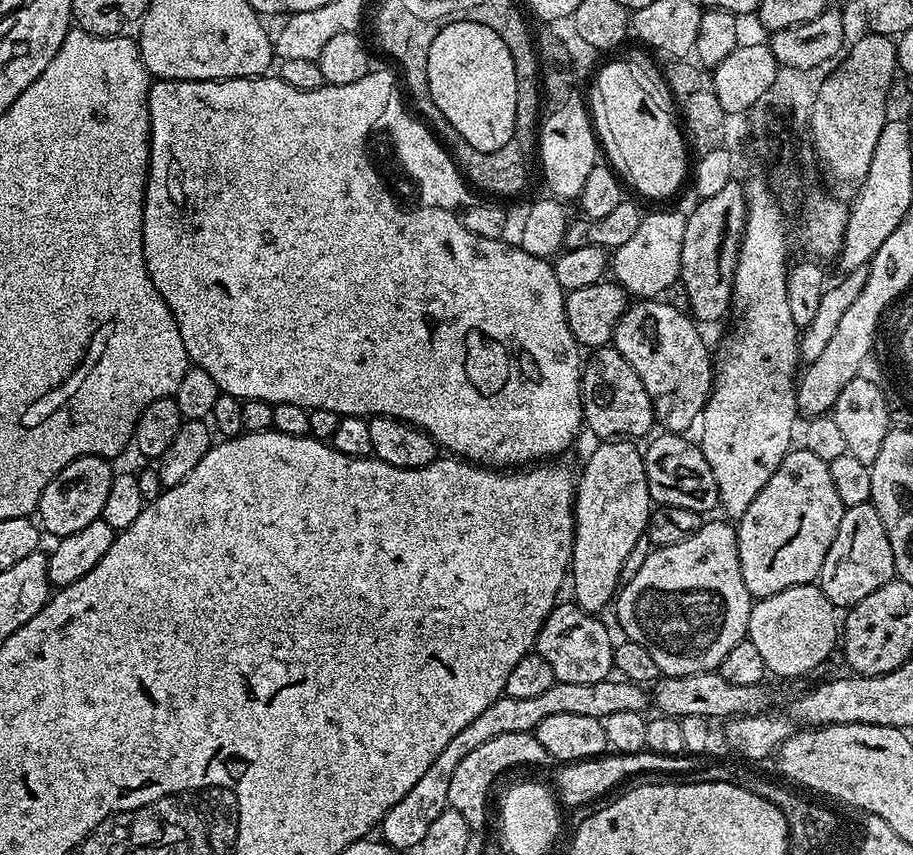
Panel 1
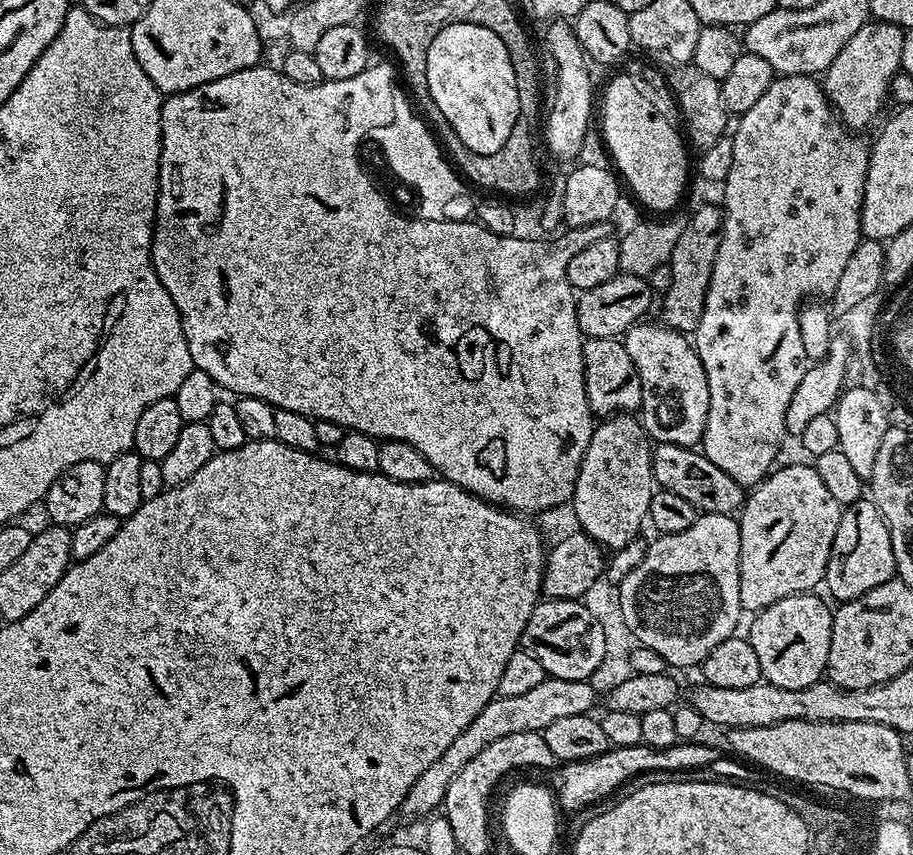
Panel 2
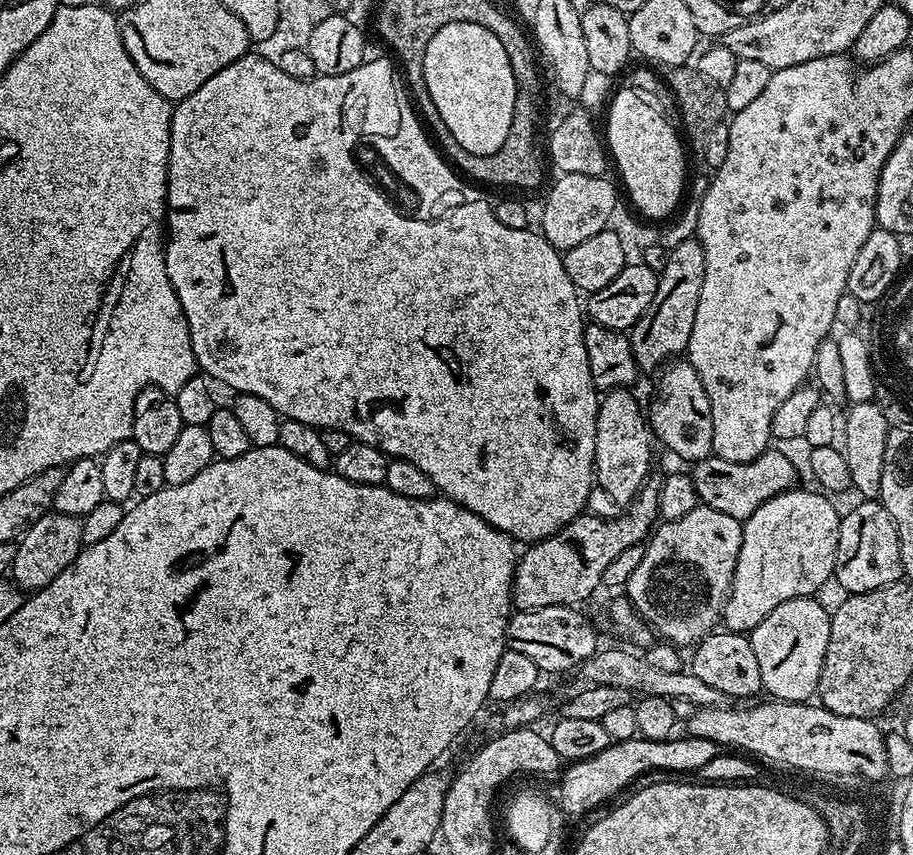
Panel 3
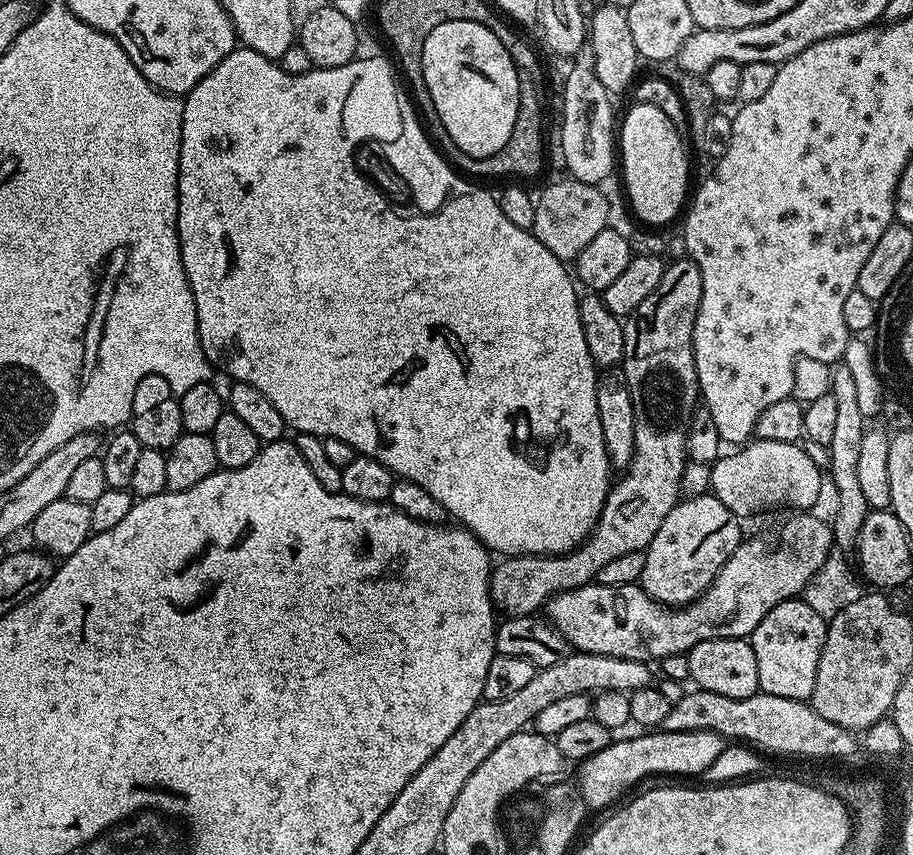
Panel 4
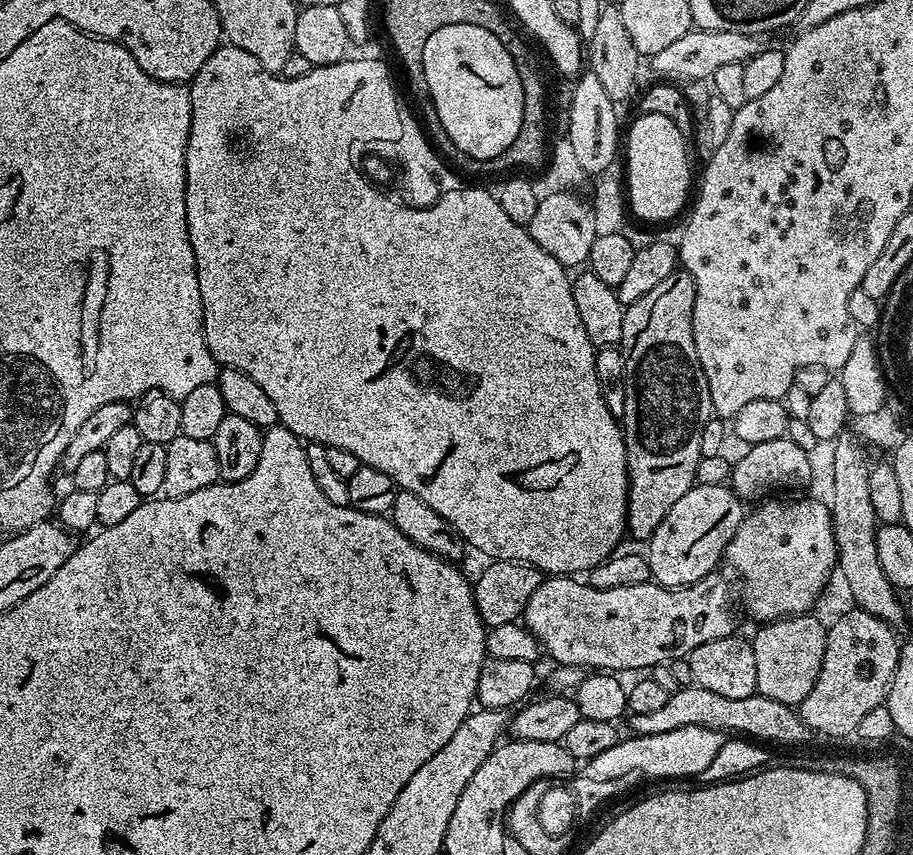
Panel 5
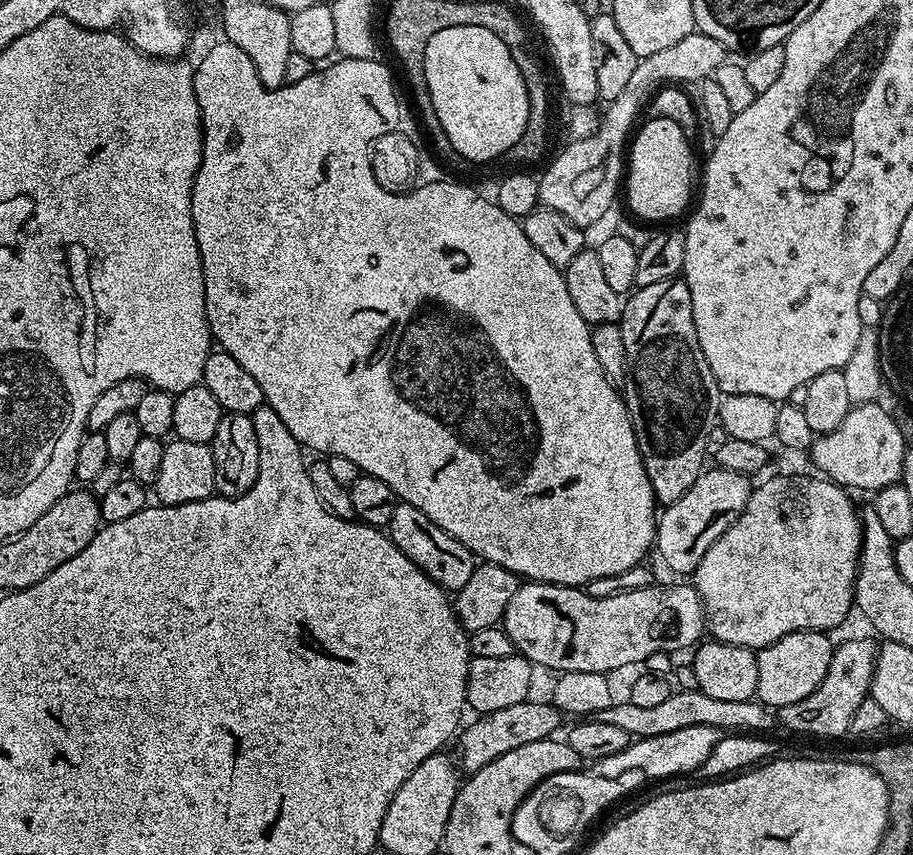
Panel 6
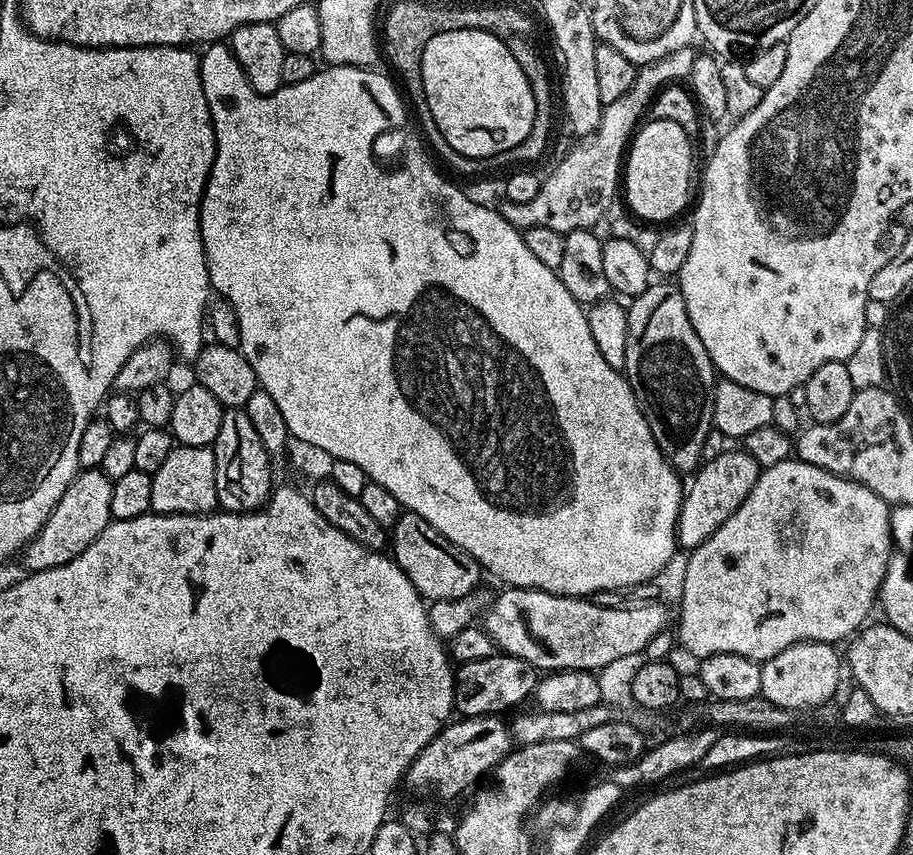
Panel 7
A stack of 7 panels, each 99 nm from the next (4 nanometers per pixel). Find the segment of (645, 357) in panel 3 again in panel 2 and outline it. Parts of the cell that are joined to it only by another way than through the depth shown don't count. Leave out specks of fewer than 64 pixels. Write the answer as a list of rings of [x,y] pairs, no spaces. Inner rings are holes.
[[[704,204],[693,216],[687,217],[686,230],[682,230],[678,243],[674,245],[672,258],[668,261],[671,285],[662,295],[664,309],[659,316],[664,327],[688,334],[698,326],[702,310],[706,306],[706,290],[710,286],[710,274],[720,245],[720,227],[723,225],[724,217],[717,205],[715,208],[712,204]]]

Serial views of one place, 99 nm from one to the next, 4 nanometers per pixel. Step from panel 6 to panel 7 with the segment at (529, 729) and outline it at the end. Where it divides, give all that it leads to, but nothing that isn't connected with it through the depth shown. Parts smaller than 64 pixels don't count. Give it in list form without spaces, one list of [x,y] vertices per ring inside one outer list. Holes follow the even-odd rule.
[[[499,715],[453,719],[445,723],[439,734],[421,750],[418,758],[414,758],[402,781],[403,787],[408,787],[416,798],[436,795],[444,800],[452,800],[462,795],[471,784],[479,785],[513,747],[509,721]]]

